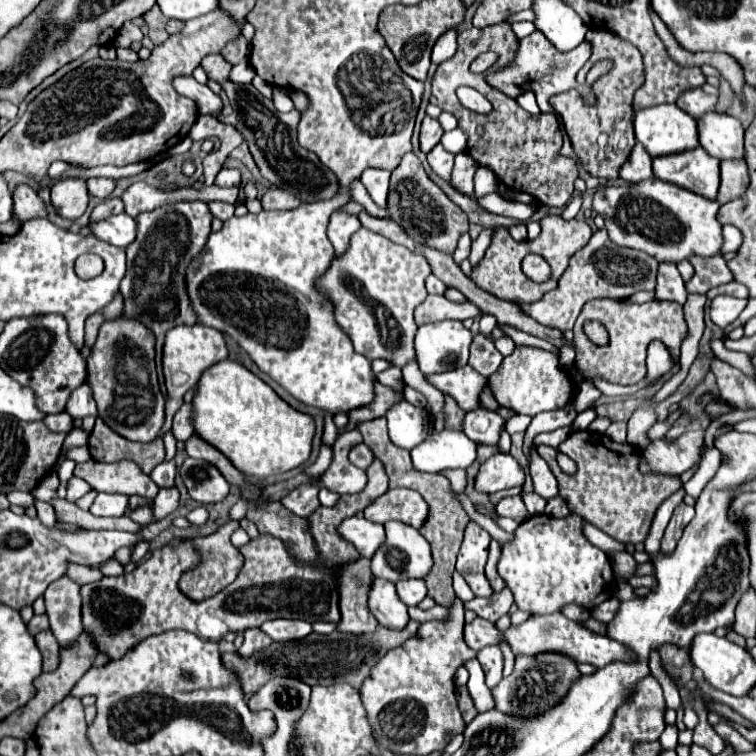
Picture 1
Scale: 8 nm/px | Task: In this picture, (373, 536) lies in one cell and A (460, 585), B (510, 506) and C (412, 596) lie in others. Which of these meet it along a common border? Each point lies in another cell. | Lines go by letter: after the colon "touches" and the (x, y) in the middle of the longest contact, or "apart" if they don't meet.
A: apart
B: apart
C: apart

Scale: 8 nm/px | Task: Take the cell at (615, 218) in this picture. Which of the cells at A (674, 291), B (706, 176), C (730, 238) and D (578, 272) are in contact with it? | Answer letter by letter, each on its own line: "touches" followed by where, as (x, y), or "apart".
A: touches (668, 263)
B: touches (685, 188)
C: touches (723, 239)
D: touches (629, 247)

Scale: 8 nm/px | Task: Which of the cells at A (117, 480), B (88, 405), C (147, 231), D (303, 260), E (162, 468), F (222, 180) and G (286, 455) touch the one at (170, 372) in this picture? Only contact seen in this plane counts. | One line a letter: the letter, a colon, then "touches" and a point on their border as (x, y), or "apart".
A: apart
B: apart
C: touches (176, 326)
D: touches (212, 327)
E: apart
F: apart
G: touches (208, 368)

